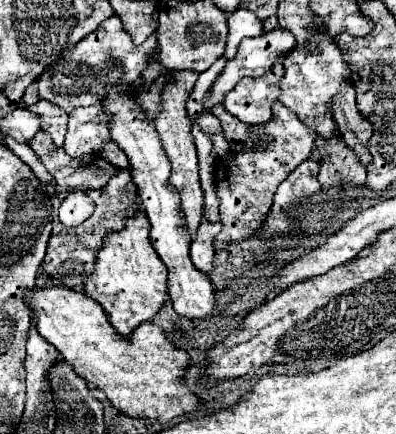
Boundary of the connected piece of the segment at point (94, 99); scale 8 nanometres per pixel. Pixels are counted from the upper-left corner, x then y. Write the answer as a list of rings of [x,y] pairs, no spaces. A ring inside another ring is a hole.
[[[116,16],[104,20],[92,34],[82,38],[74,48],[64,52],[60,58],[56,58],[38,78],[38,96],[42,100],[48,100],[56,106],[60,106],[66,112],[72,112],[80,106],[92,106],[102,102],[104,98],[104,84],[106,74],[110,70],[110,56],[120,60],[124,68],[124,82],[132,84],[140,78],[140,70],[148,64],[148,54],[158,52],[158,38],[152,34],[148,42],[134,46],[128,34],[124,34],[124,26],[120,26],[120,20]]]

